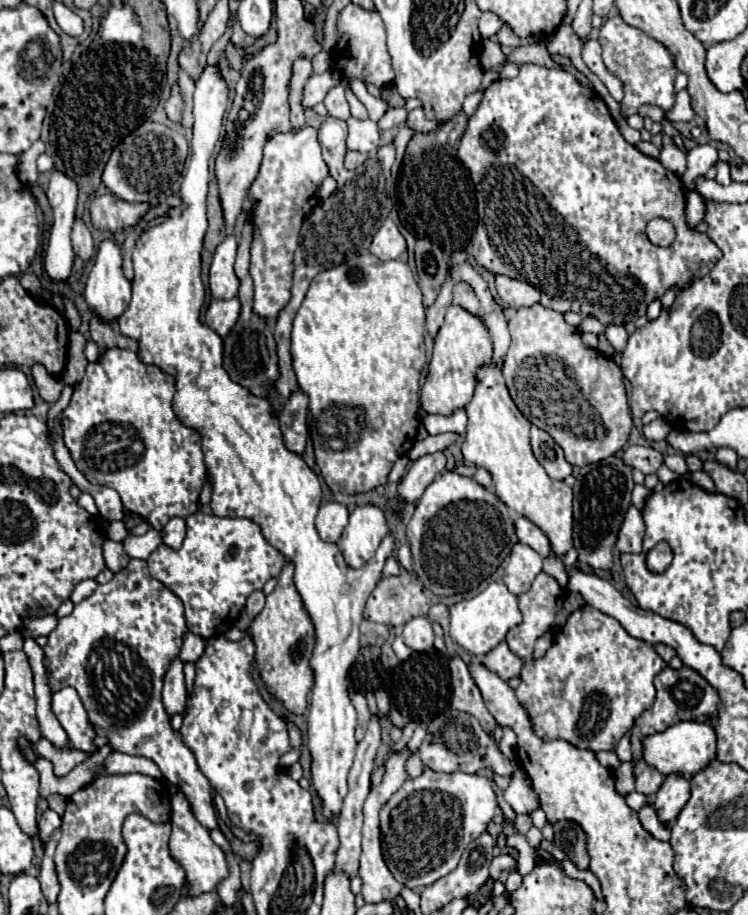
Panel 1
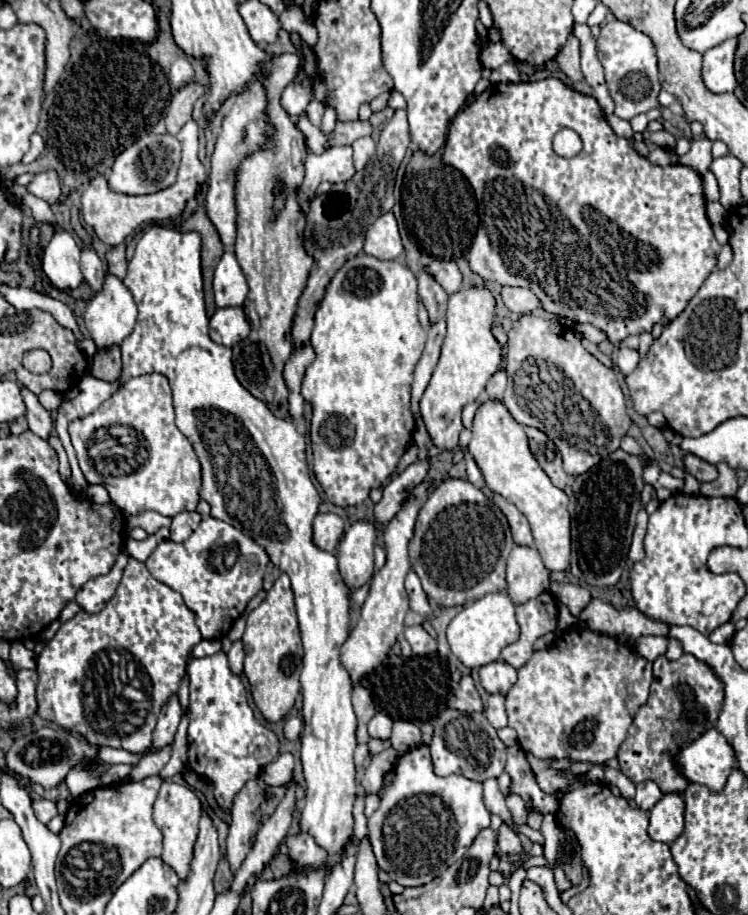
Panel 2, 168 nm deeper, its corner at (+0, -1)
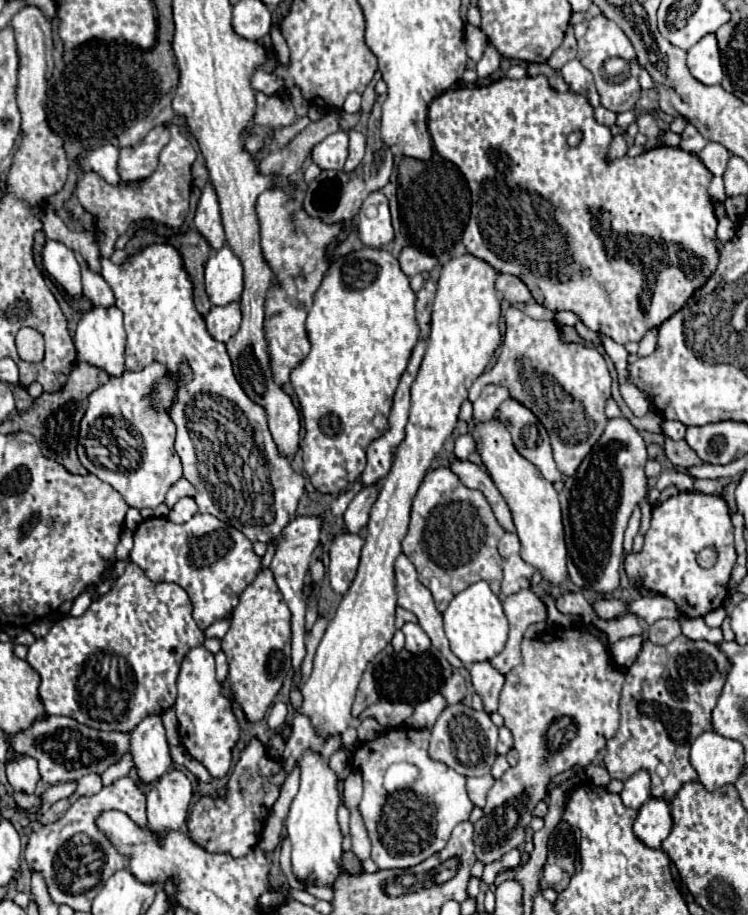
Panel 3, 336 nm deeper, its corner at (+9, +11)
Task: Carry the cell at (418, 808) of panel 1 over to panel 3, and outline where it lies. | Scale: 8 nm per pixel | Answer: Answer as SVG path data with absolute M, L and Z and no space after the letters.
M389 729L373 741L361 743L353 753L353 767L363 773L363 799L359 813L371 839L371 859L379 869L415 867L439 853L455 825L467 821L473 801L465 791L465 777L427 755L427 729Z

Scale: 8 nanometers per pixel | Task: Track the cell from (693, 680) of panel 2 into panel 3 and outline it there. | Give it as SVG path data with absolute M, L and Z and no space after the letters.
M679 635L669 645L661 647L661 645L651 643L649 639L643 639L641 653L637 655L635 663L627 669L623 701L619 703L619 711L621 711L619 731L615 733L615 737L611 737L607 741L605 767L611 775L611 779L625 781L635 771L647 769L651 773L651 795L663 797L665 801L671 801L683 783L695 781L697 775L689 763L689 745L701 733L713 729L711 711L723 689L729 667L731 665L727 661L727 657L719 651L719 647L713 643L707 643L707 641L691 641L685 635Z

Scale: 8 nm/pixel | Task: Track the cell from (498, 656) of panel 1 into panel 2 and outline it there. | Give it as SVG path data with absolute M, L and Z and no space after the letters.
M494 661L480 669L480 683L486 693L508 693L510 687L516 683L516 669L508 667L508 663Z

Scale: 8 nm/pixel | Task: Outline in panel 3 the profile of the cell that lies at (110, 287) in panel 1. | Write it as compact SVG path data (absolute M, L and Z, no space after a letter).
M93 305L89 311L85 311L77 323L75 333L75 347L77 347L77 359L87 361L95 367L105 369L109 375L121 375L123 373L123 351L125 351L125 327L123 327L123 313L113 307L99 307Z

